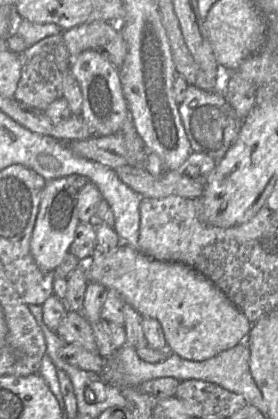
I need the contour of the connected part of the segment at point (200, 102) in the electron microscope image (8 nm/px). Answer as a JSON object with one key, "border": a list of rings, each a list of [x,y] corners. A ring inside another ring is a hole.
{"border":[[[188,85],[184,100],[178,105],[179,115],[192,152],[203,153],[219,162],[236,140],[242,119],[218,92],[207,92]]]}

